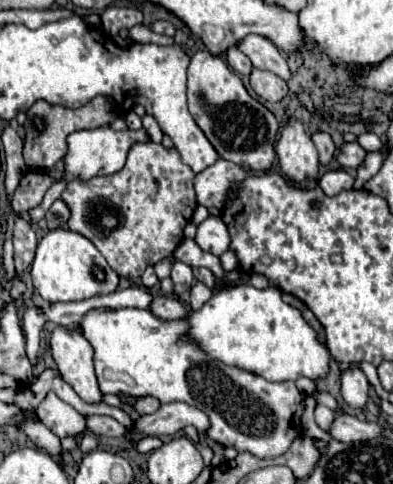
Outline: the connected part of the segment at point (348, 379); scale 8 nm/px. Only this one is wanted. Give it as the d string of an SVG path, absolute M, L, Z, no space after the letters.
M351 368L341 374L341 396L351 408L365 408L369 398L369 382L359 368Z

